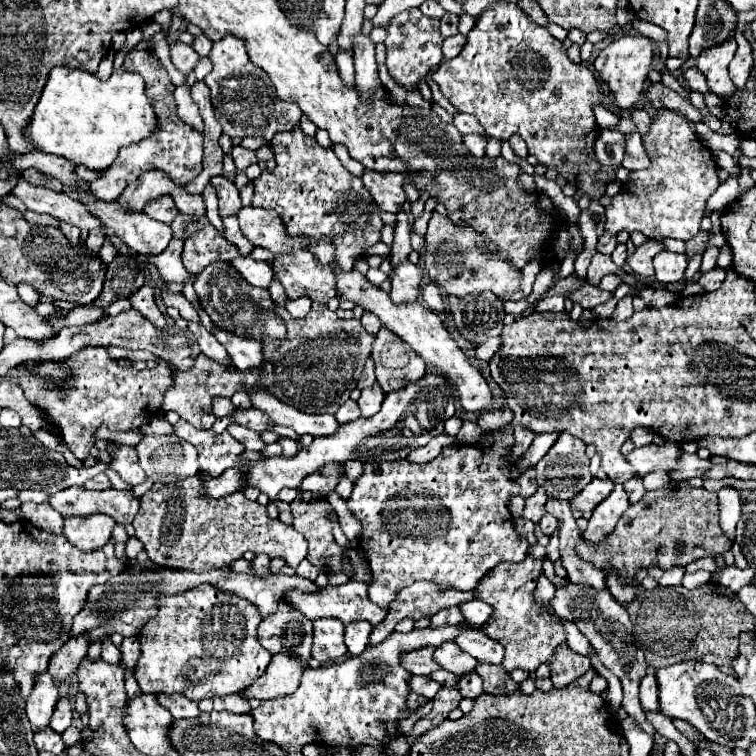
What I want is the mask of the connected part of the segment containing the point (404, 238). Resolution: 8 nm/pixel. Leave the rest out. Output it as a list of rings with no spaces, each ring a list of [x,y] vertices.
[[[398,213],[396,215],[398,221],[396,221],[396,233],[394,233],[394,245],[392,245],[392,259],[390,263],[396,265],[398,261],[404,261],[412,247],[410,247],[410,227],[408,227],[408,219],[406,219],[406,213]]]

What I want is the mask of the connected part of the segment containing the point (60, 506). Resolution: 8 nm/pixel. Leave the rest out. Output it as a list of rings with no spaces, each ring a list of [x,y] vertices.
[[[68,487],[64,491],[58,491],[50,497],[50,505],[62,515],[92,515],[92,513],[104,513],[110,515],[116,523],[132,523],[140,501],[132,495],[132,491],[118,491],[118,489],[106,489],[106,491],[88,491],[84,487]]]

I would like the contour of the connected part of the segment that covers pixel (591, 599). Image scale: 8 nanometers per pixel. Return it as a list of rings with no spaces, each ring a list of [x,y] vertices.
[[[566,579],[566,583],[562,587],[556,589],[554,599],[550,601],[554,613],[558,617],[564,617],[568,621],[574,621],[578,625],[578,629],[588,637],[590,645],[596,649],[602,665],[606,669],[610,669],[620,681],[622,681],[622,689],[624,689],[624,701],[622,701],[622,709],[638,721],[638,725],[642,727],[642,731],[646,731],[648,735],[654,737],[656,733],[654,727],[644,719],[644,711],[638,699],[638,687],[642,677],[646,675],[648,663],[644,659],[644,653],[640,649],[640,645],[634,639],[632,633],[632,621],[628,617],[628,611],[618,605],[618,601],[614,601],[614,597],[610,597],[610,591],[596,591],[590,585],[578,585]]]

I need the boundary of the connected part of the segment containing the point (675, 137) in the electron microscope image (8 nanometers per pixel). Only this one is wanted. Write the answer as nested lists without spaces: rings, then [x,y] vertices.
[[[662,109],[652,119],[650,131],[642,141],[652,165],[644,171],[630,173],[620,193],[612,197],[612,203],[606,207],[606,231],[614,235],[620,231],[640,231],[648,239],[672,237],[688,241],[700,231],[706,201],[720,185],[714,157],[702,145],[690,123],[670,109]]]

